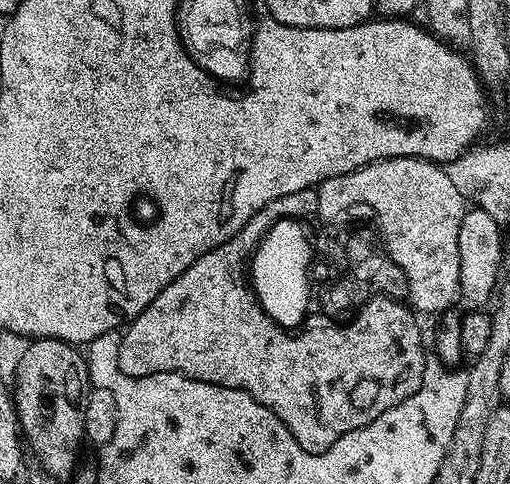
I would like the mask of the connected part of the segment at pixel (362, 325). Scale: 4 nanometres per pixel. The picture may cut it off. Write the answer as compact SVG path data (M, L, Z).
M314 188L300 192L288 192L288 196L276 196L276 200L264 204L264 208L260 208L260 212L256 212L256 216L252 216L252 220L248 220L248 224L244 224L244 228L240 228L240 232L236 232L236 236L232 236L228 240L224 240L224 244L212 248L212 252L204 252L204 256L200 256L200 260L196 260L184 272L180 272L180 276L176 276L176 280L172 280L172 284L168 284L168 288L164 288L164 292L160 292L160 296L156 296L156 300L152 300L152 304L148 304L148 308L144 308L144 312L140 312L140 316L136 316L125 327L124 333L126 335L118 342L120 372L124 372L129 378L143 378L156 372L176 372L208 384L248 392L257 402L267 406L292 432L292 436L300 444L300 448L304 448L310 454L323 454L328 447L336 444L336 440L340 440L340 436L376 420L376 416L380 416L380 412L388 412L388 408L408 400L408 396L412 396L416 392L416 388L420 388L420 380L424 376L424 364L428 354L427 351L422 351L422 330L418 327L417 322L419 319L416 317L415 311L405 301L398 298L373 299L371 306L365 306L366 314L361 314L362 318L354 321L354 326L350 326L350 330L315 330L314 328L314 334L310 334L307 329L303 329L301 332L291 332L289 329L278 326L255 299L251 283L248 281L247 270L248 263L254 256L254 251L261 239L272 228L277 219L302 220L305 214L313 215L317 208L318 191Z

